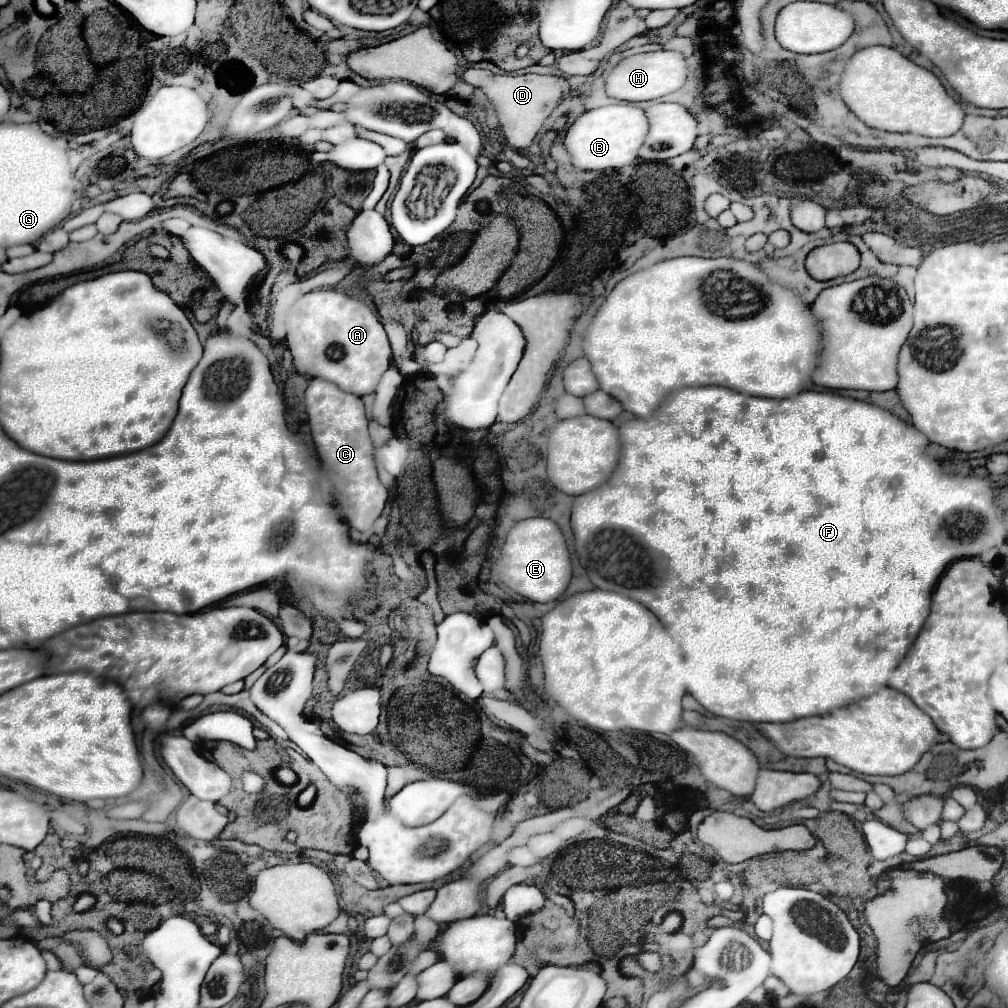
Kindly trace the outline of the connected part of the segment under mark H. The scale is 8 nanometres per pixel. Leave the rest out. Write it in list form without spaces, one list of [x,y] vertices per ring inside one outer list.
[[[655,51],[655,53],[641,53],[623,59],[607,77],[607,95],[621,99],[621,101],[651,101],[659,99],[663,95],[669,95],[673,91],[679,91],[689,75],[687,61],[683,53],[677,51]]]

